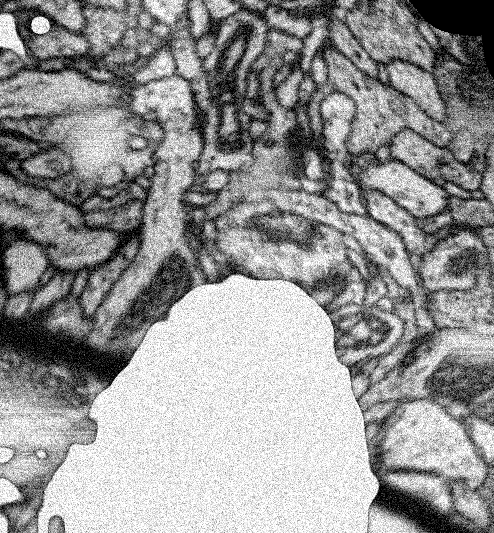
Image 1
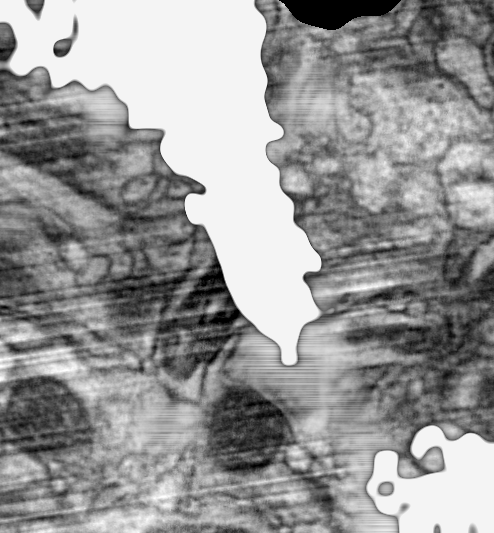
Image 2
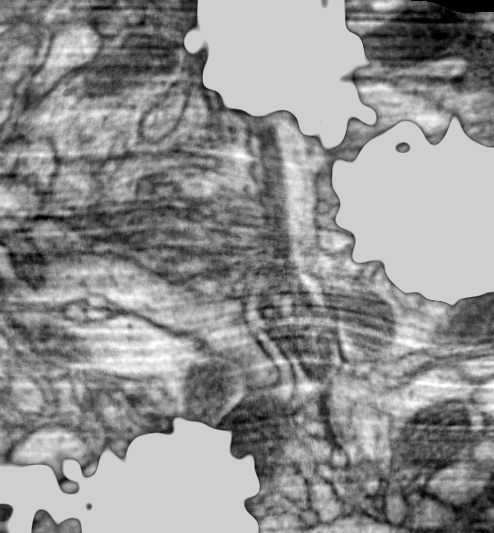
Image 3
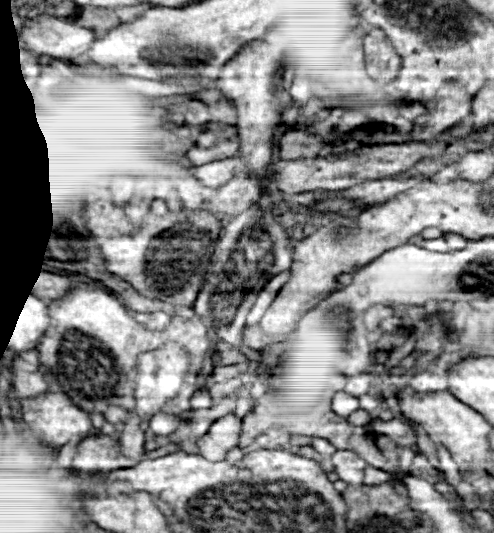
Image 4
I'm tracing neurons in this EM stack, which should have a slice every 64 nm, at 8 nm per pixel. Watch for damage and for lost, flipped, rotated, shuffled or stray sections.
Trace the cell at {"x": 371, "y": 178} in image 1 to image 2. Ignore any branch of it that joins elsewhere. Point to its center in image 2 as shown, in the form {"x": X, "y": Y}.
{"x": 476, "y": 204}

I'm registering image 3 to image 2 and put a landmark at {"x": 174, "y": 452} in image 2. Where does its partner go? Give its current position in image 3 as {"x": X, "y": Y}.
{"x": 323, "y": 462}

